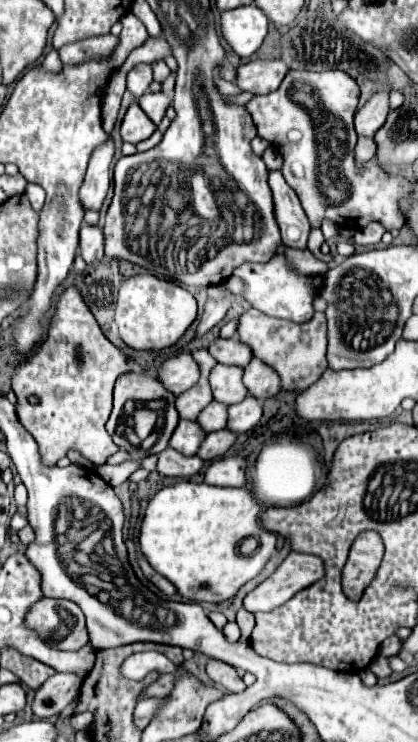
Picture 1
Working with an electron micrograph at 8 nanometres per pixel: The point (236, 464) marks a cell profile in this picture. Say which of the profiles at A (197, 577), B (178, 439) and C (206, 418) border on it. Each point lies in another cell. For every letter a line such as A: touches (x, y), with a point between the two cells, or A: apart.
A: touches (224, 486)
B: apart
C: apart

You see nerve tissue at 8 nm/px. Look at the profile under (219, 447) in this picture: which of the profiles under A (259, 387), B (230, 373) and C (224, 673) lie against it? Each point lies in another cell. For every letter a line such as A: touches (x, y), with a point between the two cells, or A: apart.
A: apart
B: apart
C: apart

